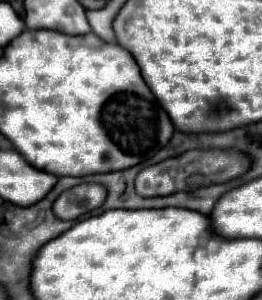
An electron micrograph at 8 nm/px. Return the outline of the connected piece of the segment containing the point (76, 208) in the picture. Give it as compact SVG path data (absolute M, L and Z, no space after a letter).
M83 182L59 194L53 204L53 212L61 220L77 220L79 216L103 206L107 198L107 188L95 182Z

